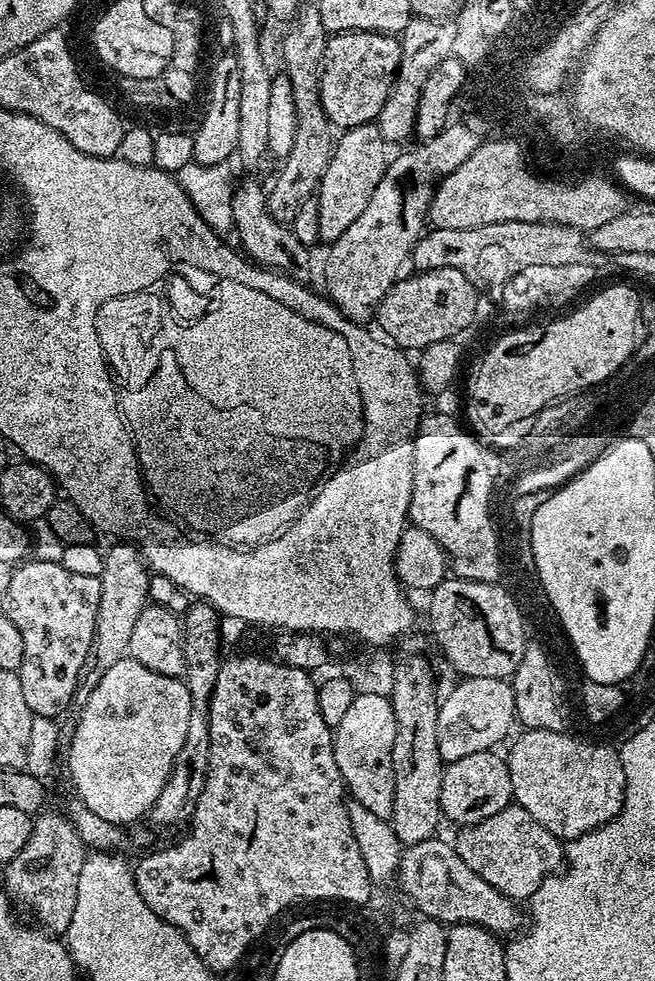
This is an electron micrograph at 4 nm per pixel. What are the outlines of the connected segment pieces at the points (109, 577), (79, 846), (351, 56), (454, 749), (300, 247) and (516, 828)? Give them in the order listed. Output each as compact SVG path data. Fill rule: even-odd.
M116 542L112 549L105 551L104 569L100 577L100 601L96 615L96 639L92 641L90 663L80 677L80 685L76 688L77 705L84 705L90 698L94 686L114 666L114 662L125 659L129 655L130 634L137 624L138 614L150 602L148 598L148 581L150 569L144 562L144 555L131 542Z
M44 810L33 819L26 846L3 865L3 887L17 905L25 904L45 929L67 933L70 918L74 918L74 906L78 906L78 874L82 874L85 855L84 842L65 813Z
M338 32L327 37L320 71L320 97L337 129L371 124L377 119L396 80L400 42L387 32Z
M474 676L461 679L461 683L439 701L437 714L438 754L445 765L466 758L466 754L487 752L511 730L516 720L516 707L511 683L499 676Z
M244 180L235 185L232 193L234 206L234 236L240 239L239 247L253 263L288 276L292 280L307 281L312 272L312 256L309 245L298 242L287 223L275 220L268 209L268 197L265 185L256 180Z
M515 802L482 822L461 827L459 832L454 847L466 866L470 866L478 878L486 878L494 890L517 902L532 897L547 876L561 871L566 860L566 848L560 839L550 834L546 826L534 822L534 818Z

